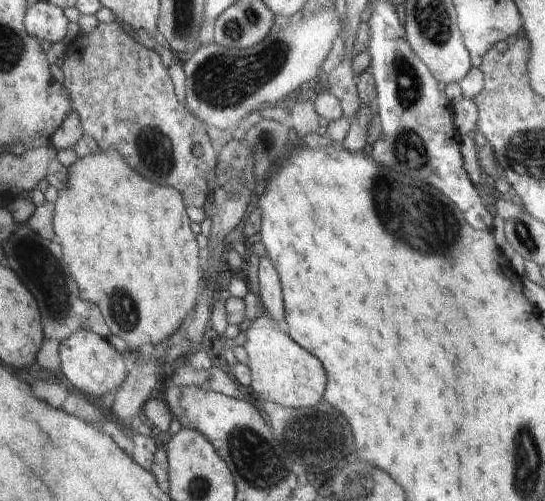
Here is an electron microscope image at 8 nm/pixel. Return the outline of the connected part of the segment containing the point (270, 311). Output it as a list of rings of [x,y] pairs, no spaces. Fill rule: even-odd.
[[[266,254],[259,258],[258,290],[264,313],[277,322],[285,320],[285,304],[278,269]]]

